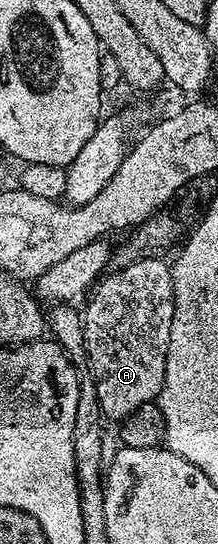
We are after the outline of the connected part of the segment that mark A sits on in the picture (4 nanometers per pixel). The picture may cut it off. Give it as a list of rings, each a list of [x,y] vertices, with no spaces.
[[[164,257],[148,258],[147,260],[139,260],[135,264],[127,264],[127,268],[123,268],[122,270],[106,273],[104,277],[92,287],[91,293],[87,298],[89,303],[86,304],[85,310],[83,306],[83,321],[85,324],[83,328],[83,340],[85,341],[83,354],[86,359],[89,357],[89,370],[93,373],[93,375],[91,375],[91,381],[97,393],[101,413],[108,421],[110,418],[113,424],[120,424],[124,418],[129,416],[131,412],[138,410],[143,404],[157,402],[161,397],[161,389],[165,383],[167,348],[171,340],[171,320],[173,319],[173,271],[170,263],[165,261],[166,259]]]

